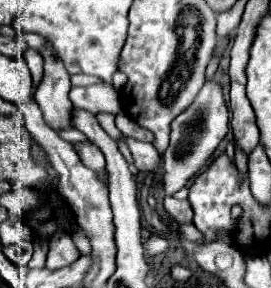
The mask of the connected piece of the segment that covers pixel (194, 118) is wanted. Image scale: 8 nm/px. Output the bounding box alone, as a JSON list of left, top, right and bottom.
[164,80,228,196]

